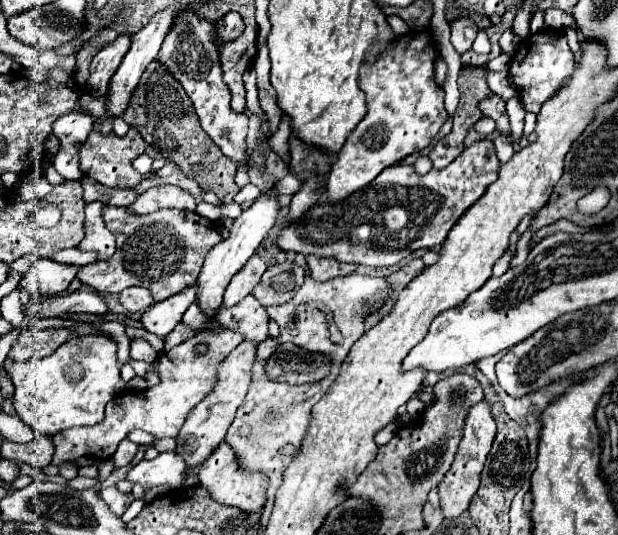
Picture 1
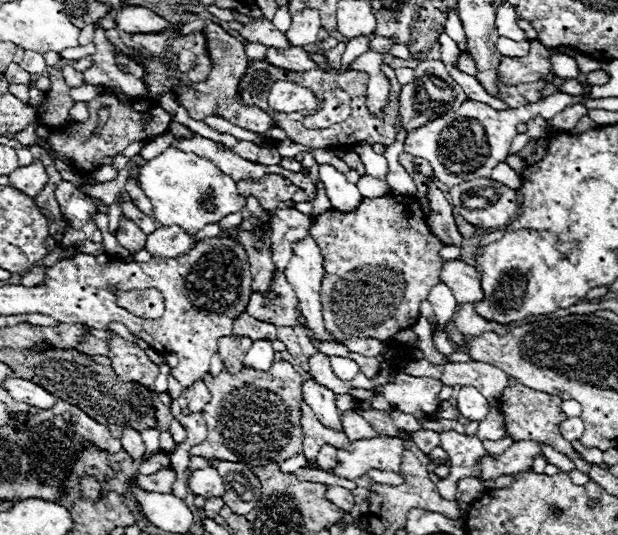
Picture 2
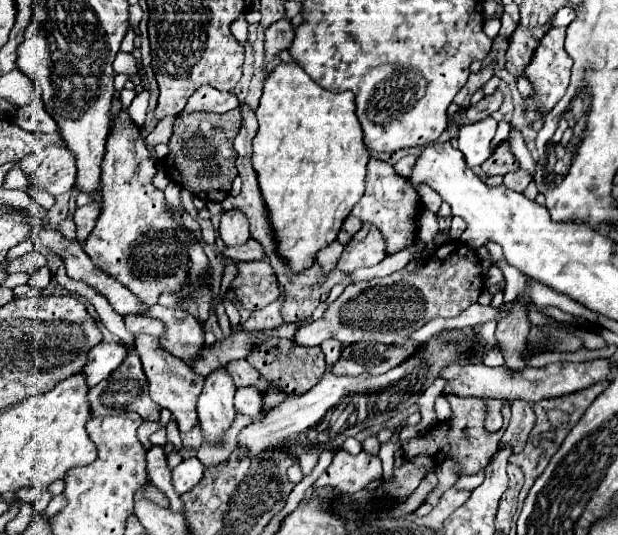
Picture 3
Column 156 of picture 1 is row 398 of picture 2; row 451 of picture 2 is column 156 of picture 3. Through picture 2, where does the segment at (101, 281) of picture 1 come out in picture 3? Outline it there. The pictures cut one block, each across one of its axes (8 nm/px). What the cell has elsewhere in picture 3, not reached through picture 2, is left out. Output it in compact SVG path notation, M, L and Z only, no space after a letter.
M120 104L120 110L118 110L118 114L112 118L112 122L110 122L110 134L108 134L108 140L106 140L106 154L104 154L104 160L102 160L102 214L100 214L100 218L98 218L98 222L96 222L96 226L94 226L94 230L90 232L90 236L88 236L88 240L84 242L84 250L86 250L86 254L92 258L92 262L100 268L100 270L104 270L106 274L110 274L110 276L114 276L120 284L124 284L132 294L136 294L142 302L146 302L146 306L152 306L152 304L156 304L158 302L158 298L160 298L160 294L176 294L176 292L182 292L184 290L184 284L186 284L186 278L188 278L188 268L190 268L190 256L188 256L188 250L190 250L190 246L192 244L196 244L198 242L198 238L196 238L196 234L192 232L192 230L188 230L188 228L184 228L182 224L178 224L178 220L176 220L176 216L174 216L174 210L168 206L168 202L164 200L164 192L160 192L160 190L156 190L154 186L152 186L152 178L156 176L156 166L154 166L156 162L154 162L154 158L152 158L152 154L150 154L150 150L146 148L146 144L144 144L144 140L140 138L140 130L138 130L138 126L134 124L134 120L130 118L130 112L128 112L128 108L122 108L122 104Z

